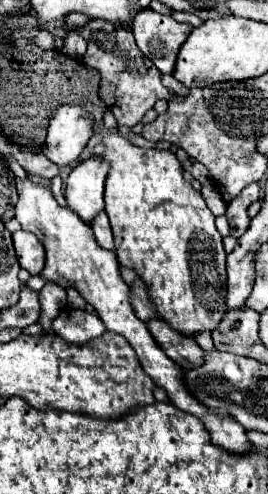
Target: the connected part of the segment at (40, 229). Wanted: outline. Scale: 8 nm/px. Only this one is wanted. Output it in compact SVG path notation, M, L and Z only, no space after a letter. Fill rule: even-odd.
M26 175L24 179L16 179L16 189L18 189L18 205L16 205L16 219L22 225L24 231L34 233L44 249L46 249L46 265L42 269L42 275L48 281L58 283L60 287L76 287L80 291L80 295L96 309L98 317L104 321L108 331L114 331L118 335L122 335L132 349L136 351L142 369L154 379L154 383L162 389L168 391L170 403L176 405L178 409L196 415L198 419L204 421L206 429L212 435L214 445L218 443L218 447L226 449L226 451L234 451L234 453L246 453L250 449L250 441L246 437L246 429L234 421L234 419L222 419L212 415L204 405L200 405L182 385L182 369L178 363L174 363L160 347L158 343L152 339L150 331L146 329L146 325L142 321L138 321L132 305L130 305L130 287L124 283L122 275L120 275L120 263L114 259L112 251L102 249L92 235L92 227L86 225L72 209L62 207L52 189L32 181L30 175Z

